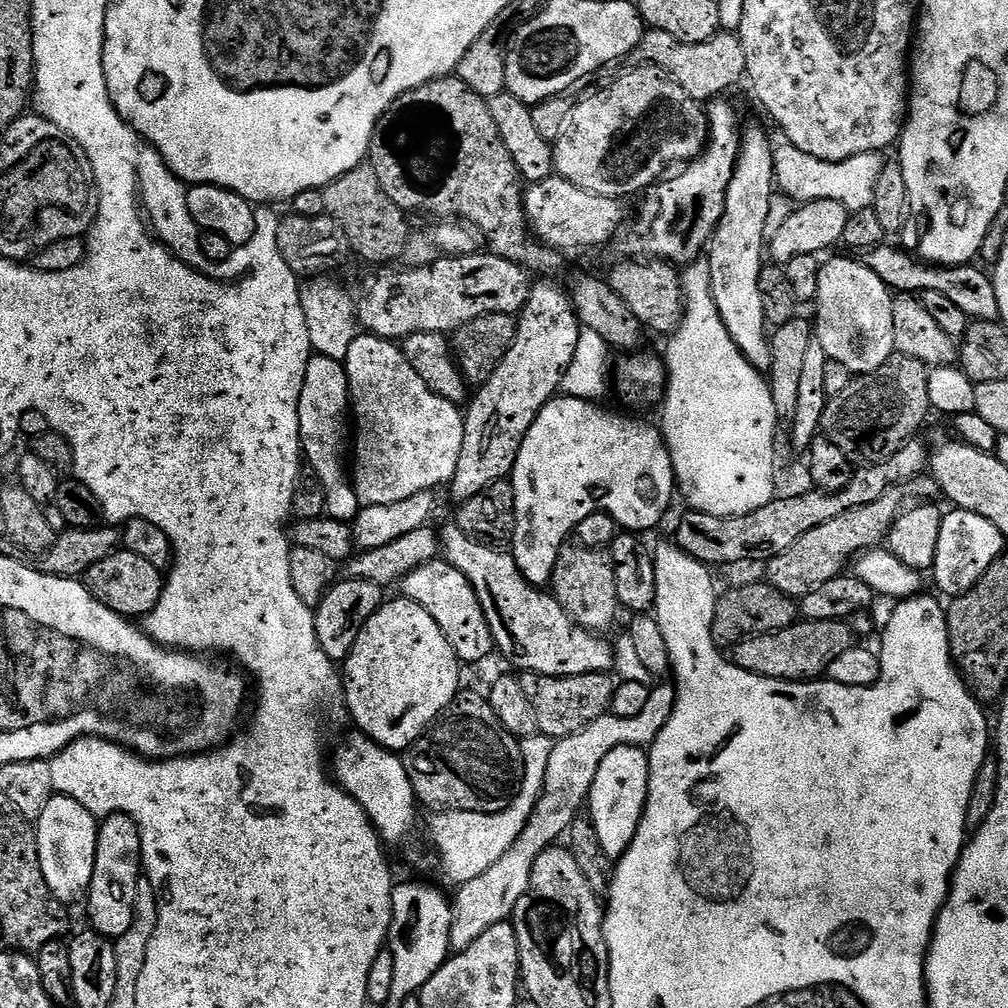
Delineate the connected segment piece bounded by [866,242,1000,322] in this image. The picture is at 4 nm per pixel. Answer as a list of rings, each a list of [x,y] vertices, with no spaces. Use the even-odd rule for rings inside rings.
[[[885,242],[878,248],[873,248],[867,253],[866,263],[868,267],[882,278],[882,282],[896,294],[923,294],[937,292],[950,298],[950,302],[956,303],[962,314],[968,316],[969,321],[990,320],[999,321],[1000,307],[998,306],[998,294],[994,290],[994,282],[991,275],[972,264],[953,264],[951,266],[933,266],[919,258],[911,251],[903,247],[891,248],[891,243]]]

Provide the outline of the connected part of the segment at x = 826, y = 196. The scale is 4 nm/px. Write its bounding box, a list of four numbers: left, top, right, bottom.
[773,143,886,213]

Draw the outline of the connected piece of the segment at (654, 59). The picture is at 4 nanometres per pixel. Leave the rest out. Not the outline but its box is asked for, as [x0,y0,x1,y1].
[626,30,746,102]

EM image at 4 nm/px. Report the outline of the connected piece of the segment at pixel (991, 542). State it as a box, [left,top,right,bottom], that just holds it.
[936,508,1006,598]

